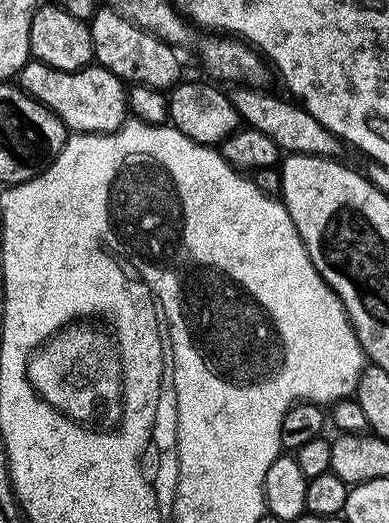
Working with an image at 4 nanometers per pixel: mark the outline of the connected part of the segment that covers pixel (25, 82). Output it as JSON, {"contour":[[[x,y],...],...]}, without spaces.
{"contour":[[[32,58],[20,69],[18,84],[39,104],[47,106],[72,134],[116,132],[126,123],[130,112],[125,81],[99,66],[68,71],[52,68]]]}

